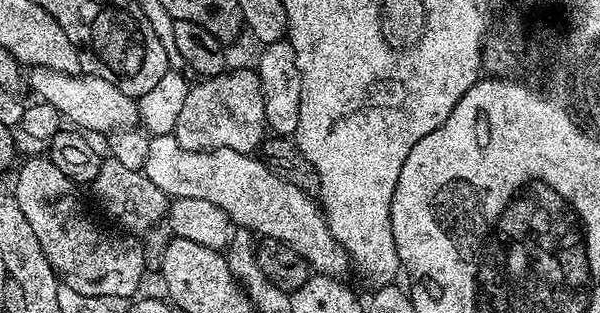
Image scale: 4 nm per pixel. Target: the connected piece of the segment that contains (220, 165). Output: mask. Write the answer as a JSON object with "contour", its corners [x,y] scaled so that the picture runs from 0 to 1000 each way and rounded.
{"contour":[[[290,431],[252,435],[248,454],[248,505],[242,505],[238,553],[255,591],[265,597],[283,633],[337,633],[340,645],[355,645],[355,658],[368,658],[375,684],[382,684],[385,712],[412,728],[427,757],[462,760],[462,773],[475,773],[508,824],[508,837],[527,872],[548,885],[570,885],[570,869],[582,856],[582,831],[572,789],[558,770],[545,722],[545,693],[538,687],[533,655],[517,639],[513,617],[488,581],[472,572],[462,550],[452,546],[437,508],[395,479],[358,473],[352,486],[308,479],[295,457]]]}

